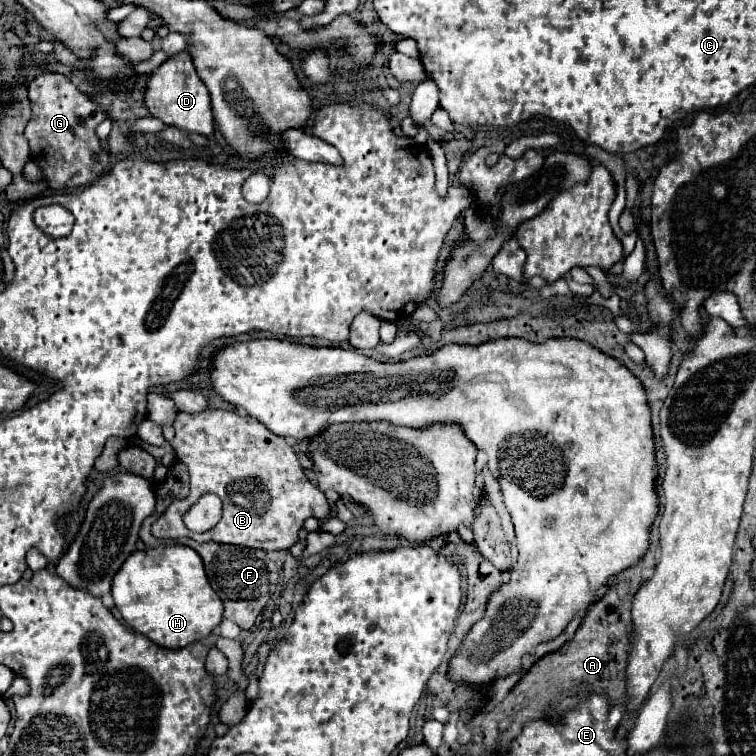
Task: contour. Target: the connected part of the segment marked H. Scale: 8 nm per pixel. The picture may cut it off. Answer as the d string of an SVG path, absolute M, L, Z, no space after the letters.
M183 544L134 551L112 581L116 609L126 623L160 647L180 649L212 633L222 621L222 601L206 579L200 555Z

